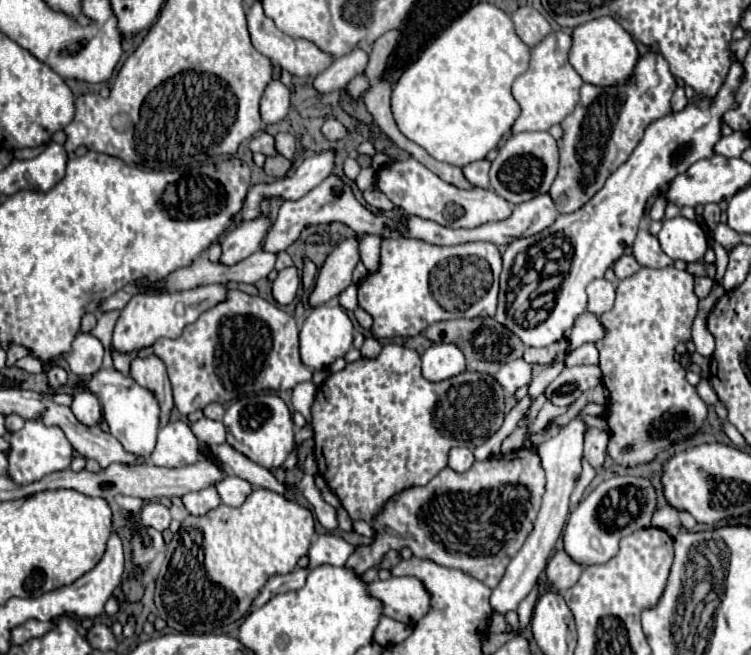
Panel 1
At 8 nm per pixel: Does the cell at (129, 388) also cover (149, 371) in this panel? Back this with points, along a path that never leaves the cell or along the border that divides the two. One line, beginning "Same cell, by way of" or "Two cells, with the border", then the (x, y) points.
Two cells, with the border (130, 375), (139, 385), (142, 385), (145, 389), (150, 389), (157, 396), (161, 408), (160, 426)

